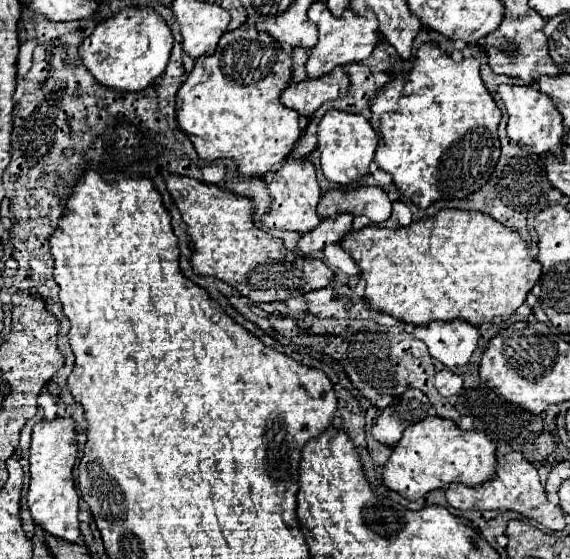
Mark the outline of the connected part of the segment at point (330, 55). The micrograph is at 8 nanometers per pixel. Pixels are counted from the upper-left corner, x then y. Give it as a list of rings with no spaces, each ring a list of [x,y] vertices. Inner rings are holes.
[[[314,1],[308,9],[308,17],[320,29],[318,43],[310,49],[310,59],[306,63],[306,71],[308,71],[310,79],[316,79],[316,77],[322,77],[324,73],[330,73],[336,65],[350,65],[350,63],[358,63],[358,61],[368,59],[372,55],[372,49],[380,41],[378,21],[372,11],[366,11],[360,15],[360,13],[354,13],[352,9],[346,9],[340,17],[332,17],[332,13],[328,11],[324,1]]]

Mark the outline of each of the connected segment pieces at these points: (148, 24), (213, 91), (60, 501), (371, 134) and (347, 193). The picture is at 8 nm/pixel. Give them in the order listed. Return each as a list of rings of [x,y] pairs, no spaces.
[[[124,7],[108,21],[98,23],[92,35],[82,41],[80,59],[102,85],[120,91],[142,91],[164,73],[172,43],[172,31],[156,11],[150,7]]]
[[[242,25],[234,31],[226,31],[218,41],[216,53],[208,57],[198,57],[192,73],[180,87],[176,97],[178,105],[178,125],[190,137],[192,145],[200,159],[216,161],[216,159],[234,159],[238,163],[238,171],[244,177],[266,175],[272,165],[280,163],[290,155],[296,141],[302,135],[300,115],[280,103],[282,89],[288,87],[292,77],[292,61],[290,55],[278,45],[274,37],[268,33],[256,31],[256,27]]]
[[[56,417],[54,421],[42,419],[34,425],[32,445],[30,445],[30,489],[28,507],[32,519],[50,535],[64,541],[76,543],[80,539],[78,523],[78,493],[74,487],[74,461],[78,455],[76,445],[76,423],[72,419]]]
[[[330,109],[318,123],[318,151],[322,159],[322,171],[326,179],[338,185],[354,185],[368,173],[368,165],[374,159],[376,145],[378,135],[372,129],[370,121],[362,115]]]
[[[352,187],[322,193],[318,215],[326,219],[340,213],[366,215],[372,223],[382,223],[392,213],[392,201],[382,187]]]

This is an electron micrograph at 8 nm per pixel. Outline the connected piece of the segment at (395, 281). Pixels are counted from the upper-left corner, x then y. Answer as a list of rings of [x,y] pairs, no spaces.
[[[442,209],[434,217],[412,221],[408,227],[364,227],[350,231],[340,239],[342,249],[354,255],[366,281],[364,297],[374,309],[394,315],[410,325],[428,325],[432,321],[466,319],[480,327],[494,321],[494,317],[512,315],[536,285],[542,265],[530,257],[528,243],[514,231],[496,223],[482,211]]]

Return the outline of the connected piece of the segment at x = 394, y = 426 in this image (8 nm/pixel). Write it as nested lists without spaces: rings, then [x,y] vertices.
[[[406,389],[402,397],[398,397],[380,413],[378,421],[372,427],[372,437],[394,447],[406,427],[426,419],[428,415],[432,415],[432,403],[428,397],[420,389]]]

